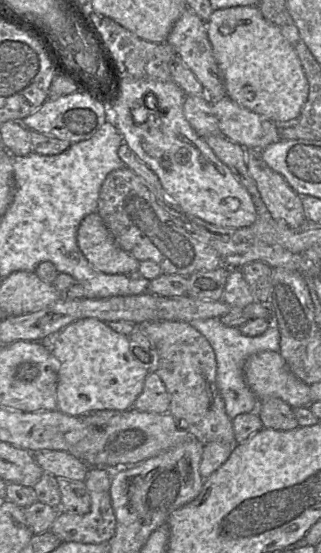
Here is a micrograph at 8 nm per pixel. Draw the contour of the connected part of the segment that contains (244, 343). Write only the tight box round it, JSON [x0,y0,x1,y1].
[189,318,280,419]

